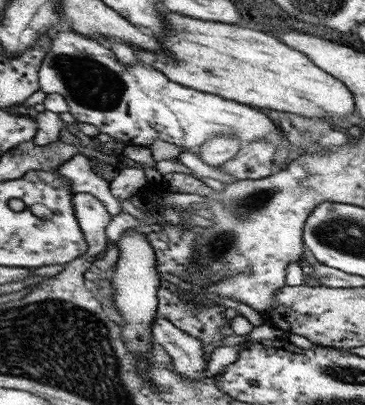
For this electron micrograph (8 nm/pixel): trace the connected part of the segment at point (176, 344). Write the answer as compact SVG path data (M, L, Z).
M157 317L150 324L150 333L152 342L162 346L168 354L173 372L185 380L199 380L204 376L206 361L199 339Z

